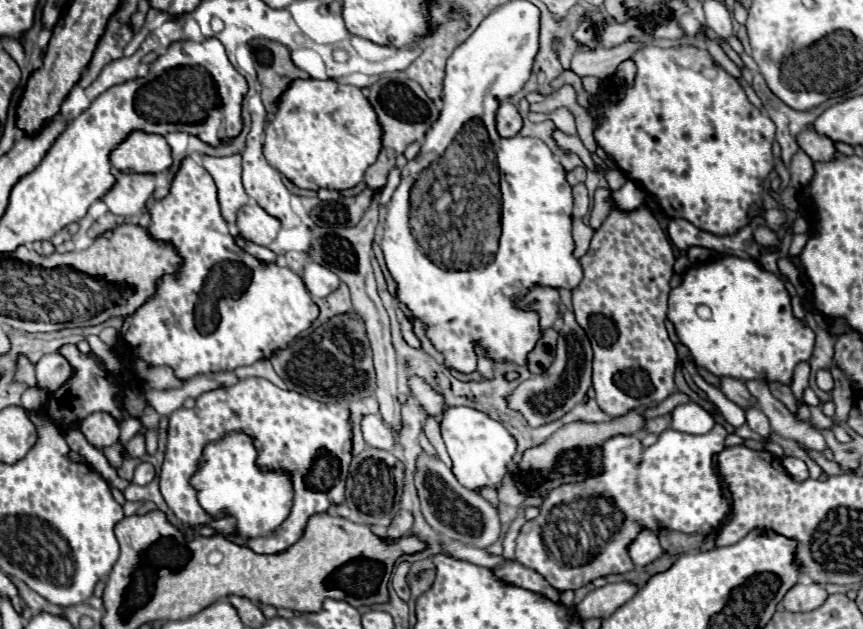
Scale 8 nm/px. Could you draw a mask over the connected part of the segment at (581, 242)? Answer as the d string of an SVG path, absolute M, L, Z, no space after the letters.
M574 220L574 230L572 230L572 236L574 236L574 258L580 258L584 256L584 252L588 252L588 242L592 238L592 228L588 224L584 224L582 220Z

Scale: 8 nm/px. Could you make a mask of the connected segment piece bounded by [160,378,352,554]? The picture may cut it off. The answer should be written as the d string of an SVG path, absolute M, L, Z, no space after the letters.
M246 378L240 380L238 384L230 388L220 388L214 392L206 392L196 400L194 408L178 408L176 412L170 414L170 426L168 426L168 450L160 474L160 490L166 500L166 504L172 508L178 520L184 524L204 524L214 528L218 534L232 536L238 534L236 530L236 518L232 514L222 514L222 516L212 516L208 514L200 502L198 502L198 490L190 484L190 478L200 470L202 464L202 452L208 444L222 440L230 432L244 432L252 436L254 448L258 452L256 456L256 466L262 472L284 472L292 480L292 490L294 490L294 500L292 500L292 510L290 516L268 536L258 536L258 538L248 538L246 546L252 548L258 554L278 554L284 552L288 546L292 546L304 532L304 526L310 516L328 512L330 506L342 504L344 502L344 486L346 486L346 476L348 476L348 466L352 460L352 432L350 432L350 414L348 408L338 406L338 404L322 404L316 402L308 396L300 396L298 392L292 390L280 390L272 382L264 378Z

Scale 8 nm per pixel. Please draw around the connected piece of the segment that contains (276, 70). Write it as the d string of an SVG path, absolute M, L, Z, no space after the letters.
M256 38L250 42L258 82L262 86L262 102L268 114L276 112L276 102L288 84L296 78L308 78L308 74L294 66L290 52L280 42L268 38Z

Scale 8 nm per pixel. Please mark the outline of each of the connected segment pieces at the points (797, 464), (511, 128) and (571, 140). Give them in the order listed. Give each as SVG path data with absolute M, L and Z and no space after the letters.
M783 458L782 465L787 472L798 482L802 482L809 477L809 472L806 464L796 458Z
M504 100L498 108L498 114L496 114L496 122L498 122L498 134L502 138L510 138L510 136L516 136L522 128L522 116L518 114L518 108Z
M558 130L558 132L556 132L556 142L558 142L564 150L570 150L570 152L578 154L578 156L582 158L584 166L588 166L590 170L594 170L594 164L592 164L592 160L590 160L590 154L588 154L588 150L584 148L584 144L580 142L578 136L568 136L568 134L564 134L564 132Z

